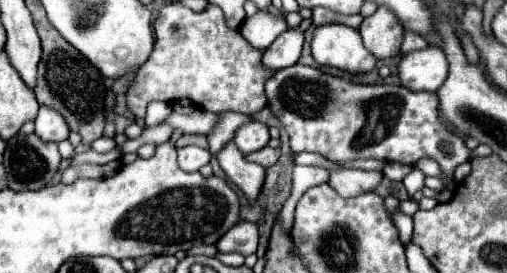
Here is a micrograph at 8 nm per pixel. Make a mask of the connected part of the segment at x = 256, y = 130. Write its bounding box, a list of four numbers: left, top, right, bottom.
[233,121,269,153]

